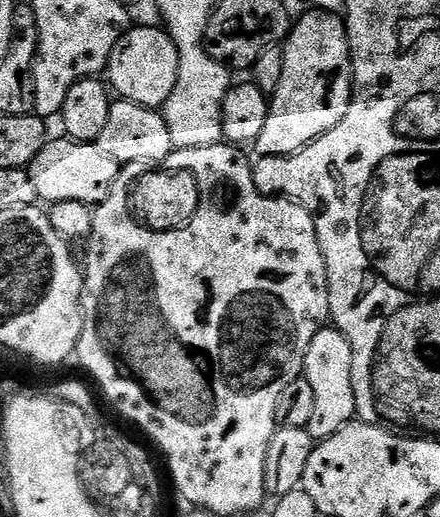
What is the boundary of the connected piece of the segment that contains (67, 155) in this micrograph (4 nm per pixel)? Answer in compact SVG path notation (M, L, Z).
M61 139L47 142L29 166L32 186L36 186L39 201L47 205L56 202L84 202L91 206L102 204L110 196L120 165L108 158L96 142Z

